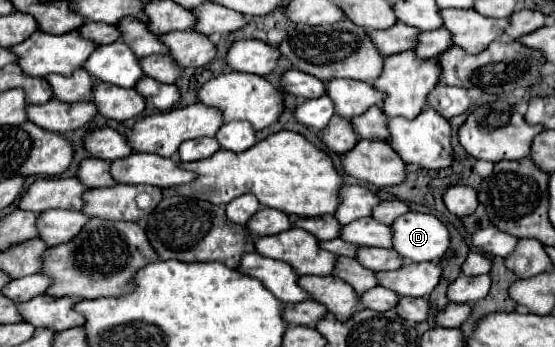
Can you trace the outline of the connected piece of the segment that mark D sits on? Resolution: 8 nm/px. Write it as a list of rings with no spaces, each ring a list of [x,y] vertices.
[[[405,213],[395,219],[393,249],[405,261],[433,261],[437,263],[449,247],[449,231],[435,217],[427,213]]]

